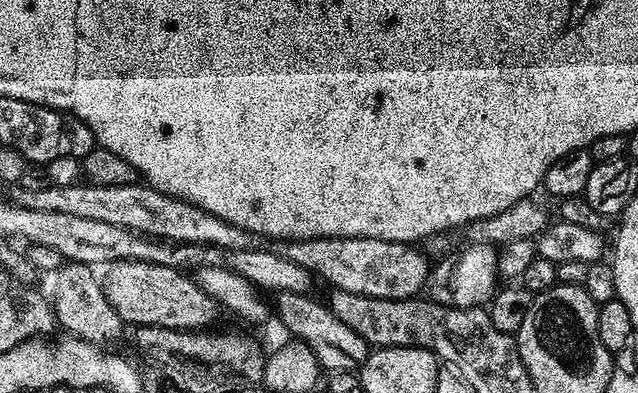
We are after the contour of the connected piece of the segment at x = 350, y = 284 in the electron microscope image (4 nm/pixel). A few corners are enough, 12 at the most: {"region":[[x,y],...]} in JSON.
{"region":[[284,240],[277,253],[335,289],[413,299],[430,278],[411,243]]}

